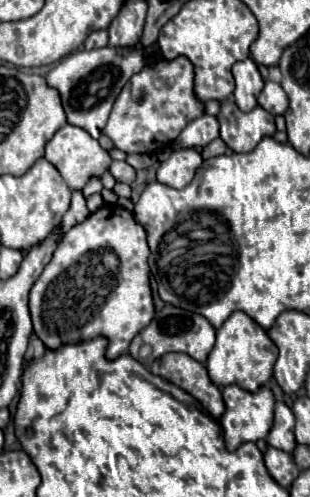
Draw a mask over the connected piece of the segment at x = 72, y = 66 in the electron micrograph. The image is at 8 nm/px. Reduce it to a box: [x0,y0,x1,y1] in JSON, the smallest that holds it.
[45,48,145,138]

